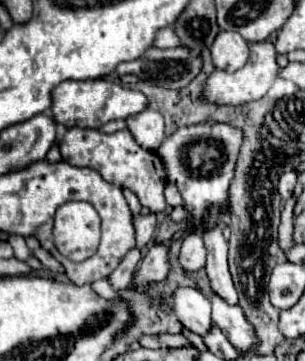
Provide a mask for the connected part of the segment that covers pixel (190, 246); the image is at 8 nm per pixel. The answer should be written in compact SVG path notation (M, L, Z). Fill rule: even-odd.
M189 233L189 235L183 239L183 245L181 245L179 265L181 265L187 273L193 273L193 271L199 271L199 269L205 265L205 257L207 257L207 251L205 251L205 245L203 245L201 235Z

